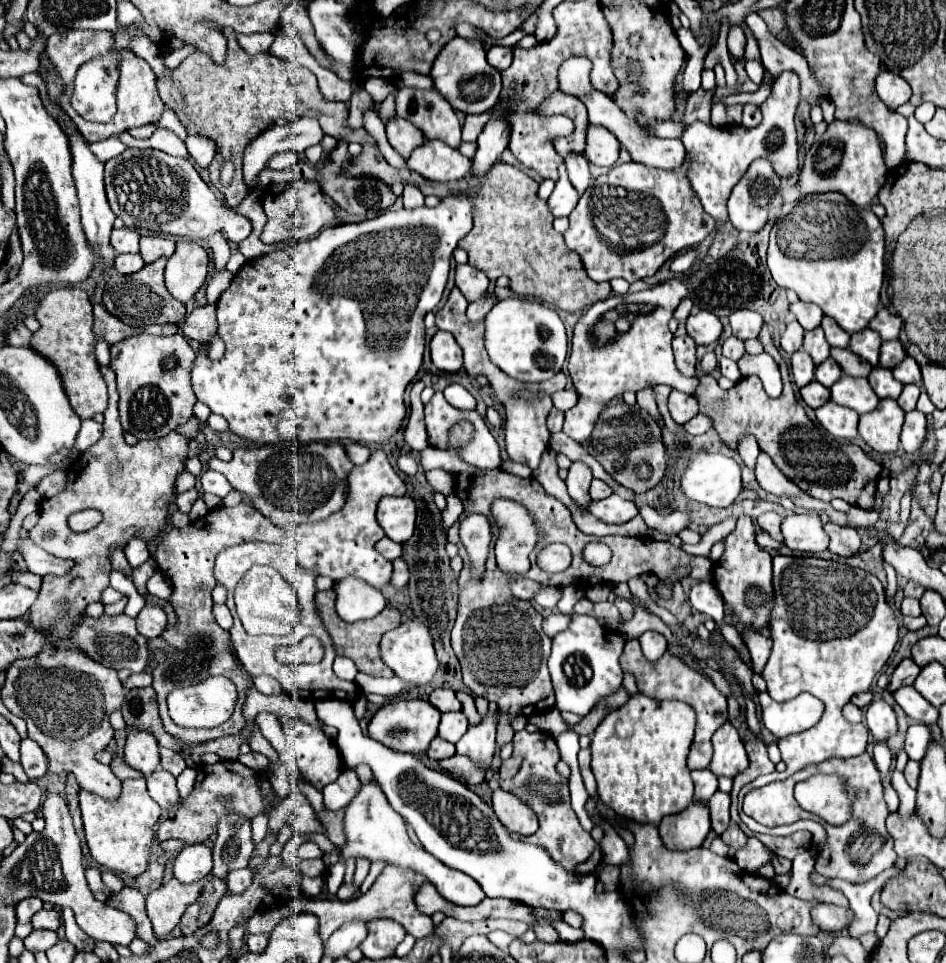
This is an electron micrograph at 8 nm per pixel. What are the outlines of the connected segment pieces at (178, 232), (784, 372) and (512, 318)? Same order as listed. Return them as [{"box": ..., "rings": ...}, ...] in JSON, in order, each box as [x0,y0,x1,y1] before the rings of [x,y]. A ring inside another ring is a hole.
[{"box":[105,147,253,243],"rings":[[[127,147],[117,159],[109,159],[105,163],[105,191],[111,211],[115,211],[127,227],[149,229],[191,241],[221,231],[231,243],[241,243],[253,229],[247,217],[239,215],[211,193],[191,161],[171,157],[163,151]]]},{"box":[693,325,883,511],"rings":[[[763,325],[759,333],[759,341],[765,353],[769,353],[781,369],[781,377],[783,377],[781,397],[771,399],[757,377],[741,379],[729,391],[723,391],[711,375],[701,375],[697,389],[693,393],[693,397],[699,403],[699,413],[711,417],[719,437],[731,449],[737,449],[739,435],[743,433],[755,435],[759,447],[773,459],[773,463],[787,475],[787,479],[791,479],[801,491],[809,493],[811,497],[821,501],[833,501],[835,497],[839,497],[849,505],[881,511],[881,507],[875,503],[875,491],[883,467],[871,457],[867,457],[859,445],[841,443],[829,433],[827,433],[827,443],[821,443],[823,433],[807,417],[803,405],[795,399],[795,393],[791,389],[789,367],[779,355],[777,347],[773,345],[771,329],[767,325]]]},{"box":[485,299,567,383],"rings":[[[507,299],[499,301],[485,317],[485,349],[489,359],[507,375],[539,383],[551,379],[561,371],[561,363],[567,357],[567,335],[559,315],[531,299]]]}]

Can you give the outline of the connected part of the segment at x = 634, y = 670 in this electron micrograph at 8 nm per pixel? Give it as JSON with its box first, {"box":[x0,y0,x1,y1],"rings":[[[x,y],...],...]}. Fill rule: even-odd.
{"box":[619,639,727,769],"rings":[[[637,639],[625,641],[625,649],[623,649],[619,663],[621,663],[623,673],[629,673],[635,677],[639,693],[653,697],[657,701],[679,699],[693,707],[693,711],[697,713],[697,729],[695,729],[695,739],[691,743],[691,753],[689,753],[687,765],[689,765],[689,769],[707,769],[711,755],[713,755],[711,735],[715,733],[715,729],[719,729],[727,721],[727,697],[711,683],[709,677],[703,677],[697,669],[689,667],[687,663],[683,663],[679,657],[671,655],[669,651],[665,651],[665,655],[655,663],[647,661],[641,653]]]}

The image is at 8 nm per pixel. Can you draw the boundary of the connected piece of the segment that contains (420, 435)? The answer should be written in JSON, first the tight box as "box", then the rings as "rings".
{"box":[403,381,429,451],"rings":[[[415,381],[411,387],[411,397],[409,397],[409,419],[407,419],[407,427],[403,431],[405,435],[405,443],[415,449],[415,451],[423,451],[425,447],[429,447],[427,441],[427,431],[425,431],[425,421],[423,421],[423,403],[421,403],[421,391],[423,391],[425,383],[423,381]]]}

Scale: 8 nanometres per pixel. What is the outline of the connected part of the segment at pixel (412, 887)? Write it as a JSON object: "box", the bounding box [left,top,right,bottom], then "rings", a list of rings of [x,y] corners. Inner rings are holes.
{"box":[291,867,435,941],"rings":[[[385,867],[383,873],[377,877],[377,881],[371,885],[371,889],[363,895],[359,895],[357,899],[349,899],[349,901],[339,901],[339,899],[307,899],[307,897],[297,897],[291,907],[293,911],[307,911],[307,913],[313,913],[319,917],[321,921],[321,939],[325,941],[331,931],[339,929],[343,923],[347,921],[369,921],[369,919],[379,919],[379,917],[385,917],[385,919],[393,919],[397,923],[403,925],[403,929],[413,935],[413,937],[427,937],[433,933],[435,925],[431,921],[431,917],[423,915],[417,911],[415,907],[415,893],[419,889],[419,885],[423,885],[427,879],[415,871],[407,871],[407,869],[401,869],[401,867]]]}

